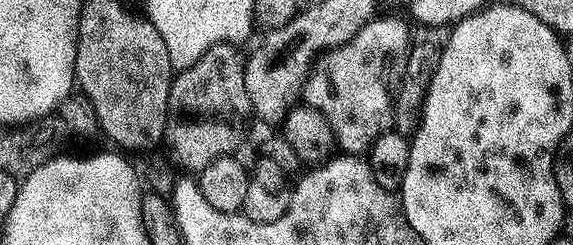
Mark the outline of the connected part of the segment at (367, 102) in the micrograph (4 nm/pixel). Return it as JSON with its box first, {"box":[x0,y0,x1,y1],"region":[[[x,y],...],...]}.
{"box":[303,17,411,156],"region":[[[374,17],[368,22],[351,40],[347,40],[342,46],[333,50],[327,50],[312,66],[309,67],[309,74],[305,78],[303,87],[304,105],[318,110],[327,120],[327,124],[333,133],[333,141],[338,151],[361,156],[368,151],[379,135],[390,129],[389,117],[393,114],[393,94],[389,91],[389,77],[393,69],[406,57],[411,37],[410,27],[395,18]]]}

